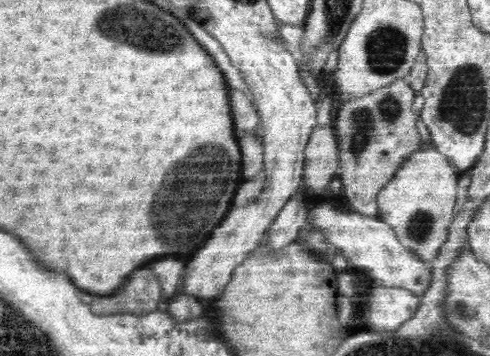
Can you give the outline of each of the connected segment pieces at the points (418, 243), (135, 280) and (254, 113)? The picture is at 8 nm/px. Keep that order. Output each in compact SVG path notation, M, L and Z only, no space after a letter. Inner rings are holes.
M422 145L420 152L404 162L376 197L377 217L392 227L402 246L420 261L428 262L442 246L446 246L451 222L457 214L454 211L456 185L462 173L434 145Z
M142 268L132 272L132 276L128 276L128 280L123 287L118 288L114 296L94 298L90 308L98 315L131 312L140 316L140 313L152 312L158 308L162 293L156 273L150 268Z
M230 90L231 115L236 122L235 134L257 134L260 129L260 115L250 97L241 90Z

